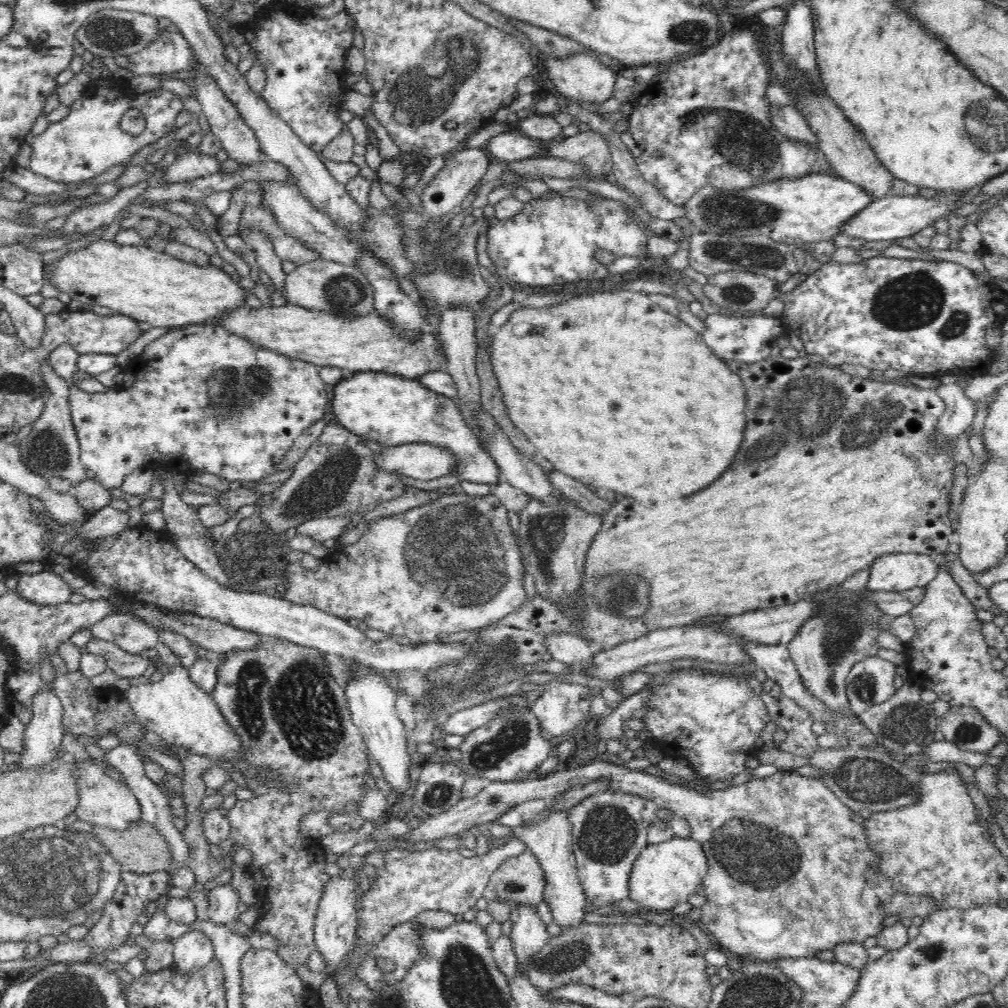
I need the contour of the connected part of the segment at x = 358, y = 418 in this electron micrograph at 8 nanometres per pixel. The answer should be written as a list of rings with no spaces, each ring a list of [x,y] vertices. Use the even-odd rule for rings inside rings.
[[[385,372],[354,373],[351,378],[342,379],[335,386],[332,409],[338,424],[385,447],[428,443],[450,449],[458,463],[452,475],[462,481],[491,486],[502,479],[496,461],[484,449],[478,435],[465,423],[456,398],[434,392],[416,379]]]

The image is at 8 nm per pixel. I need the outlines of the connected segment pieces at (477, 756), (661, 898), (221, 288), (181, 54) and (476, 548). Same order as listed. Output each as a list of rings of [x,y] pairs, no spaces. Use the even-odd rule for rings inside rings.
[[[520,705],[500,711],[488,724],[467,734],[458,749],[462,753],[458,764],[464,769],[465,777],[500,782],[522,781],[533,776],[535,770],[555,753],[531,707]]]
[[[692,837],[676,838],[649,844],[636,858],[630,872],[630,900],[642,906],[642,910],[661,912],[671,910],[688,898],[702,885],[708,872],[708,861],[702,845]]]
[[[98,239],[88,246],[68,251],[60,259],[54,261],[53,284],[66,292],[72,298],[80,298],[84,305],[107,306],[114,314],[124,314],[132,319],[144,323],[146,327],[184,327],[202,322],[214,322],[226,310],[240,308],[246,303],[251,285],[247,282],[234,282],[231,277],[220,268],[212,265],[208,268],[189,264],[164,251],[150,247],[136,245],[119,245],[113,241]]]
[[[167,27],[144,50],[130,55],[127,67],[135,75],[153,77],[190,70],[190,66],[194,66],[194,52],[190,46],[182,33]]]
[[[464,492],[444,495],[438,497],[435,501],[415,506],[406,512],[393,514],[377,521],[368,523],[368,529],[363,535],[349,546],[342,547],[340,550],[332,550],[329,554],[326,564],[322,564],[315,569],[304,569],[301,565],[286,562],[282,571],[282,580],[286,580],[286,591],[283,598],[289,600],[293,604],[310,605],[318,610],[322,610],[330,615],[342,618],[344,621],[356,619],[358,621],[366,621],[368,628],[382,631],[388,637],[401,636],[410,639],[412,644],[439,643],[445,642],[459,632],[476,631],[506,619],[506,616],[517,612],[526,602],[526,590],[524,590],[524,574],[526,574],[526,566],[522,559],[520,547],[516,542],[516,537],[512,535],[512,527],[508,519],[508,509],[506,505],[492,492],[486,496],[472,496]]]

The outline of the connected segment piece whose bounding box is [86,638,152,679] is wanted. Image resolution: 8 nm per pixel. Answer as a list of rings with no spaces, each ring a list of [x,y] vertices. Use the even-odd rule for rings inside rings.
[[[93,638],[86,647],[88,647],[88,652],[98,653],[104,657],[107,668],[112,669],[115,676],[120,679],[138,678],[145,675],[152,664],[144,656],[129,654],[108,641]]]

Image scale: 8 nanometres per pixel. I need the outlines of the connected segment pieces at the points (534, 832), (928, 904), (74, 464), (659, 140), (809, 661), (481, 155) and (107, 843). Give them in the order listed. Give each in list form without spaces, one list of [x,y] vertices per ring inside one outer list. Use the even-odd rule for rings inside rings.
[[[554,809],[546,820],[529,827],[516,827],[513,836],[519,838],[530,852],[536,855],[546,875],[546,887],[542,900],[552,909],[554,922],[560,927],[575,927],[584,922],[584,913],[590,909],[583,887],[580,884],[576,859],[572,851],[572,823],[568,819],[568,810]]]
[[[908,894],[895,895],[890,902],[882,906],[882,911],[887,915],[896,914],[901,918],[923,918],[936,912],[936,900],[929,896],[909,896]]]
[[[48,360],[41,364],[40,372],[45,388],[49,393],[48,400],[45,401],[44,413],[34,422],[29,434],[26,430],[16,434],[19,443],[14,445],[18,447],[18,452],[22,455],[22,462],[32,472],[36,472],[36,474],[48,479],[53,476],[66,478],[71,486],[78,486],[82,480],[86,480],[87,474],[84,465],[81,464],[79,440],[77,439],[70,411],[70,382],[56,374]]]
[[[735,27],[732,32],[723,34],[718,44],[686,60],[674,60],[667,65],[666,73],[667,80],[651,82],[628,105],[629,131],[638,148],[642,148],[642,154],[636,158],[638,171],[672,204],[686,205],[700,188],[744,191],[776,179],[803,178],[810,173],[825,174],[831,168],[819,147],[789,140],[774,127],[770,120],[771,105],[766,98],[766,88],[774,80],[762,42],[749,29]],[[730,90],[735,92],[733,97],[730,97]]]
[[[831,587],[810,596],[815,604],[823,608],[821,614],[800,627],[799,634],[796,634],[787,648],[808,693],[821,700],[831,712],[855,716],[858,714],[850,709],[847,697],[847,677],[854,664],[870,656],[877,656],[880,648],[876,638],[882,632],[878,624],[880,618],[884,619],[885,616],[871,600],[863,598],[867,587],[856,591],[831,590]]]
[[[467,148],[457,152],[446,161],[445,166],[434,176],[434,179],[428,183],[428,187],[420,194],[422,208],[420,209],[424,216],[428,218],[442,217],[449,214],[456,206],[460,206],[464,199],[476,186],[487,172],[490,166],[490,156],[484,148]]]
[[[142,818],[130,824],[126,830],[112,830],[111,828],[93,825],[92,834],[104,845],[108,854],[122,865],[122,872],[168,873],[170,866],[172,866],[172,855],[170,855],[170,849],[168,849],[168,841],[164,839],[164,835],[160,834],[154,825]]]

